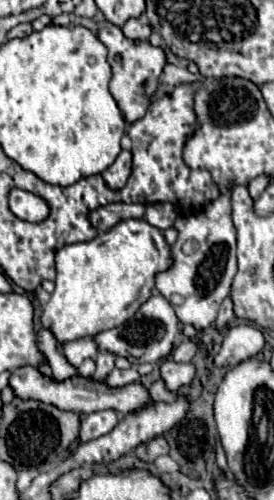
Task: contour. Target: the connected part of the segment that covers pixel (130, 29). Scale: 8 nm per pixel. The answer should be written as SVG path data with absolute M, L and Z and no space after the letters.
M132 18L132 20L128 20L128 22L122 26L122 32L124 32L128 38L132 38L132 40L148 40L148 36L150 36L150 26L148 26L148 24L142 24L142 22L136 20L136 18Z

